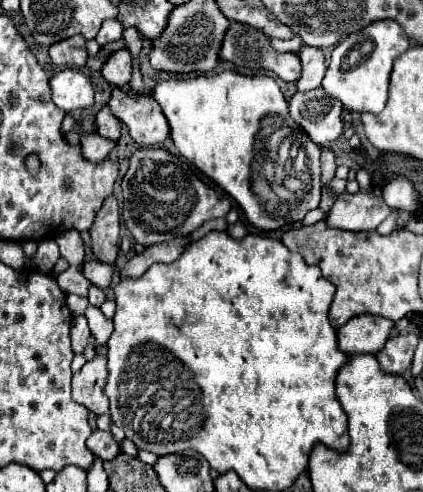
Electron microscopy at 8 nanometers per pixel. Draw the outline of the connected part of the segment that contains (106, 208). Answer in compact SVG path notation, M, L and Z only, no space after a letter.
M112 195L104 201L102 211L98 211L94 225L90 227L90 247L98 261L114 263L120 251L118 241L120 241L120 213L118 201Z

